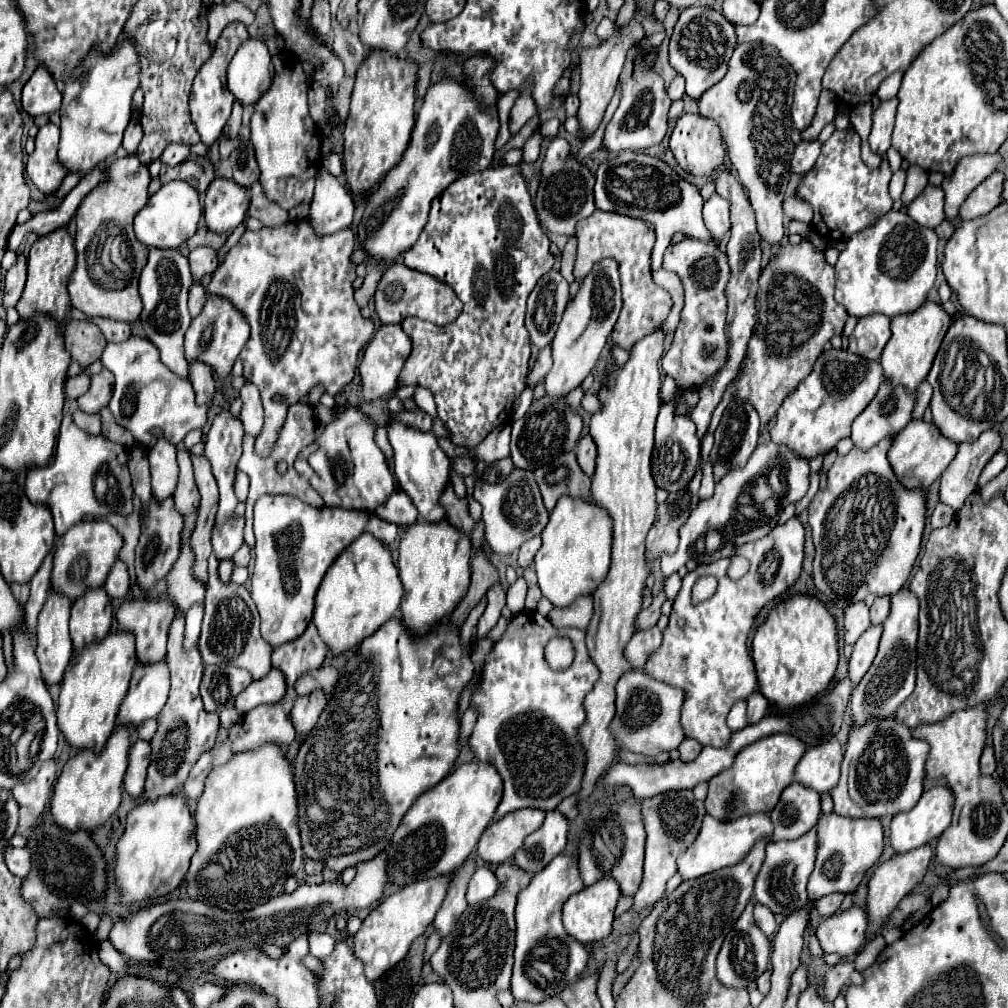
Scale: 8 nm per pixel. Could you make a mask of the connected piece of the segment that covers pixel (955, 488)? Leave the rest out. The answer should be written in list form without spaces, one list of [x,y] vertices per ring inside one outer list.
[[[993,429],[973,443],[961,443],[953,463],[941,475],[941,503],[959,511],[963,501],[977,489],[981,469],[999,449],[1001,437]]]

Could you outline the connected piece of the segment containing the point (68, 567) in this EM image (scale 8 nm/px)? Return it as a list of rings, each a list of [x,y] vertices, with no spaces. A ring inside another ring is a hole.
[[[83,521],[71,527],[67,535],[59,537],[55,543],[55,559],[53,559],[53,575],[51,587],[71,601],[75,601],[87,587],[103,587],[111,567],[119,559],[119,551],[123,547],[121,533],[105,521]]]

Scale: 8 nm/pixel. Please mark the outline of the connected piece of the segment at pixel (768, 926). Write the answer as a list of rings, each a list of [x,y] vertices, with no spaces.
[[[755,903],[755,913],[753,913],[753,915],[755,915],[755,923],[757,923],[757,927],[759,927],[767,937],[771,937],[771,935],[777,931],[775,917],[773,917],[773,913],[771,913],[767,907]]]

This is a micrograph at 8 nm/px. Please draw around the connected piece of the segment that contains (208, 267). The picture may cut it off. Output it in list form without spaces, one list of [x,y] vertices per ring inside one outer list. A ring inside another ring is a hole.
[[[197,247],[189,253],[189,267],[193,281],[201,283],[205,275],[211,275],[219,265],[217,253],[211,247]]]

